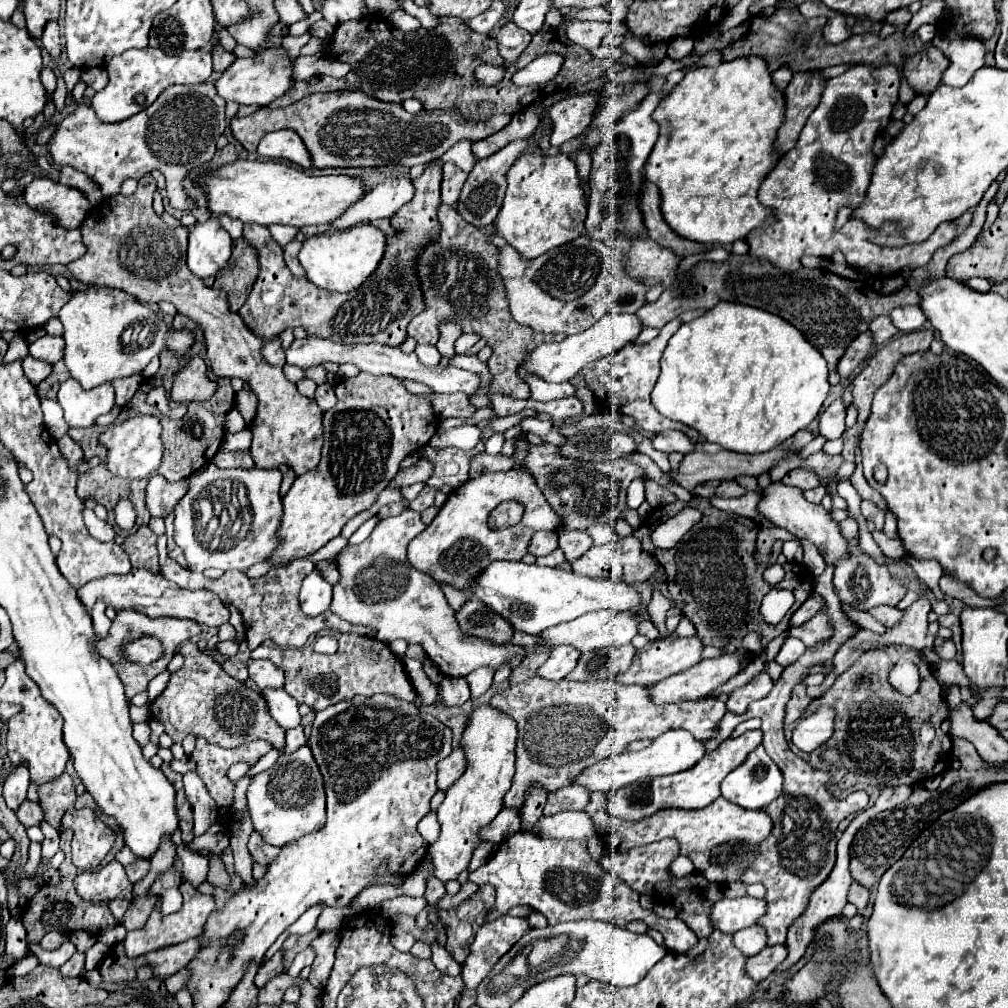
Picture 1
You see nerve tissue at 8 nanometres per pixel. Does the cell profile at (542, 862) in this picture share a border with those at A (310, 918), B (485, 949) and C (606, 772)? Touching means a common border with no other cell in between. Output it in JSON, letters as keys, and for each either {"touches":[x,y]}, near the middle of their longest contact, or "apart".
{"A":"apart","B":{"touches":[497,918]},"C":"apart"}

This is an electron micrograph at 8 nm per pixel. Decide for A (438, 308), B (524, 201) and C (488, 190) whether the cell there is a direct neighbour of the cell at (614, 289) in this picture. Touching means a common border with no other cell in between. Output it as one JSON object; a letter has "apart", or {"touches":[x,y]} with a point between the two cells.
{"A":{"touches":[508,304]},"B":{"touches":[544,252]},"C":"apart"}

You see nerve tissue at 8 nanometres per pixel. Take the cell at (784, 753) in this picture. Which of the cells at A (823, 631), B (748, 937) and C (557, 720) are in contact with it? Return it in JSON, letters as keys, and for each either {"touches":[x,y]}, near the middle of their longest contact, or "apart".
{"A":{"touches":[831,628]},"B":{"touches":[765,932]},"C":{"touches":[717,728]}}

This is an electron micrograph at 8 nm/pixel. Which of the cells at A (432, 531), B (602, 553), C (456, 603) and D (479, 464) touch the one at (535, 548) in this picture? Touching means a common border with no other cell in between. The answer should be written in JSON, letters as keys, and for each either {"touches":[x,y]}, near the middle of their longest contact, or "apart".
{"A":{"touches":[536,532]},"B":"apart","C":"apart","D":"apart"}

